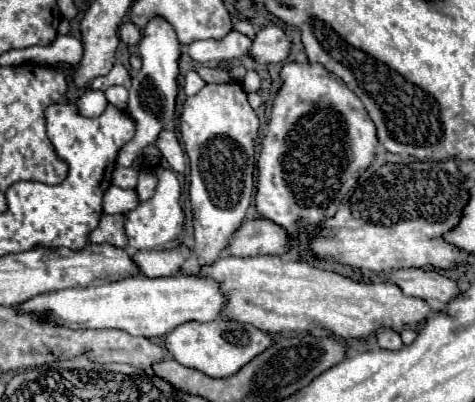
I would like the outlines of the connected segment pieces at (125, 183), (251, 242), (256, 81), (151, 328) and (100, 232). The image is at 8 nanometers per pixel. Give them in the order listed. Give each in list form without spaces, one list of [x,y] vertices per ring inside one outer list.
[[[115,167],[112,184],[123,189],[134,189],[138,182],[139,173],[133,167]]]
[[[269,219],[245,221],[231,241],[227,253],[235,257],[253,255],[281,255],[289,249],[287,233]]]
[[[247,71],[247,75],[245,75],[243,81],[241,81],[241,87],[243,87],[245,91],[257,91],[259,85],[261,85],[259,75],[257,75],[255,71]]]
[[[173,275],[161,279],[127,277],[117,281],[93,283],[89,287],[73,287],[47,295],[37,295],[25,301],[21,311],[41,311],[53,317],[59,325],[71,329],[123,329],[131,335],[163,337],[177,325],[187,321],[213,321],[223,313],[225,295],[221,293],[219,281],[195,277],[195,275]]]
[[[121,213],[117,215],[103,215],[97,229],[89,235],[91,243],[109,243],[113,247],[127,247],[127,235],[125,235],[125,217]]]

